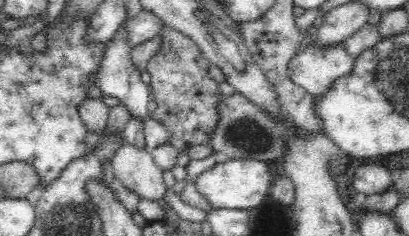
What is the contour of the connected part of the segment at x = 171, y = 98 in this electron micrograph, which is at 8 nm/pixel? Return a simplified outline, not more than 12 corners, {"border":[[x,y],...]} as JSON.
{"border":[[164,26],[147,64],[152,117],[178,152],[206,145],[221,95],[209,62]]}

